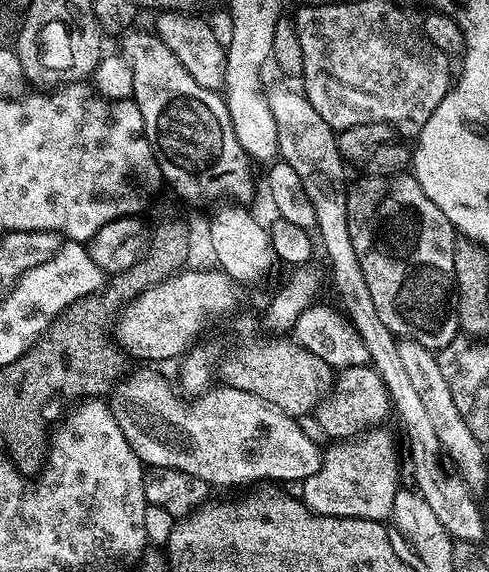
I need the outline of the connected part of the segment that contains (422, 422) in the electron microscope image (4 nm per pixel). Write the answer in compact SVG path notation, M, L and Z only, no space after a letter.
M268 93L267 104L273 120L277 122L278 157L287 162L290 168L297 172L298 179L305 190L306 196L313 204L316 216L316 231L319 232L327 258L331 264L331 278L333 286L341 300L340 307L344 314L357 328L365 348L369 351L370 365L382 378L387 394L395 412L399 412L401 422L405 428L411 450L411 472L427 472L429 460L437 460L433 454L433 444L440 444L433 425L414 390L412 381L406 374L398 350L398 337L391 333L381 321L381 316L374 307L370 295L369 284L365 281L365 274L361 269L360 258L353 247L353 238L349 235L347 192L347 170L345 159L339 151L339 140L336 131L331 129L321 116L317 116L317 108L309 104L306 96L290 98L287 94Z

